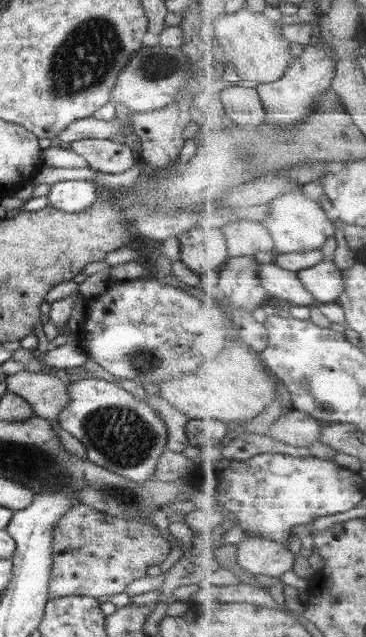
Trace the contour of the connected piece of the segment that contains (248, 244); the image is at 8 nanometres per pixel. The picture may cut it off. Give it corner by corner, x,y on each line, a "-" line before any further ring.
241,219
225,225
223,230
229,241
231,258
256,256
256,253
262,251
277,254
275,237
265,222

